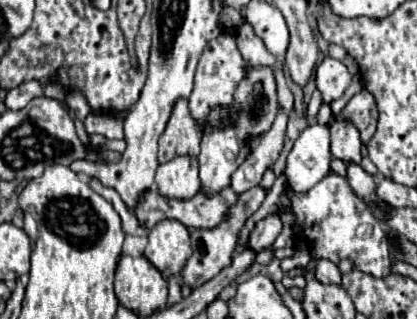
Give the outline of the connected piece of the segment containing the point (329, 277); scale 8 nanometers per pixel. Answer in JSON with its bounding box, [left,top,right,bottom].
[315,260,341,284]

